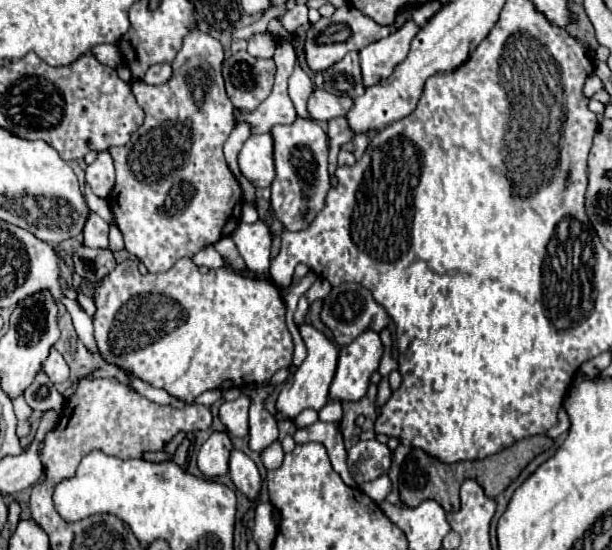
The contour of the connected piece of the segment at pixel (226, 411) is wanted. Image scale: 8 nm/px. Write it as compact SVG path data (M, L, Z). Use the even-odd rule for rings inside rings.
M241 391L239 399L235 401L227 401L221 405L219 409L219 417L221 417L221 423L227 427L227 431L235 437L245 437L249 433L249 405L251 405L251 397Z

